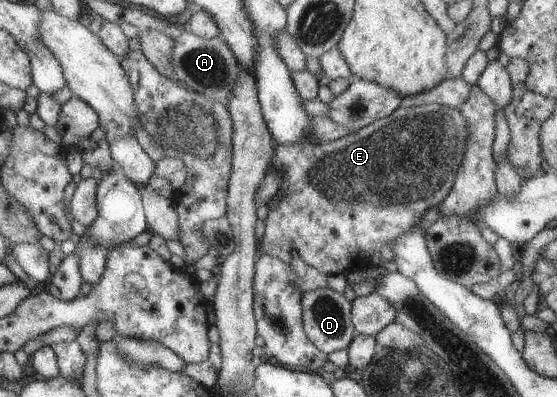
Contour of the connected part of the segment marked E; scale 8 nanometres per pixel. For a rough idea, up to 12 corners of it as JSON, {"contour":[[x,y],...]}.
{"contour":[[397,108],[280,144],[261,253],[395,261],[451,192],[467,120]]}

